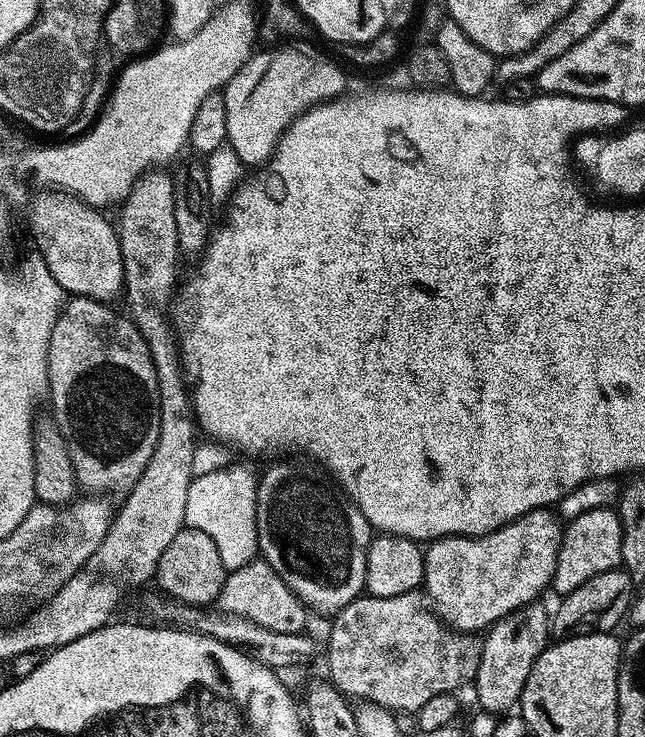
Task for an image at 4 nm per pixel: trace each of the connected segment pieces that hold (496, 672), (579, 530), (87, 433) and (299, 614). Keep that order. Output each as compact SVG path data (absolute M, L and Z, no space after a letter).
M533 602L496 621L485 633L474 681L476 698L481 711L500 716L509 713L519 705L526 678L529 677L537 657L547 648L549 643L549 622L549 611L545 610L540 602Z
M611 507L586 510L586 514L578 514L578 518L567 521L551 587L557 588L561 597L568 596L574 590L578 590L582 582L594 578L594 574L621 567L621 554L622 526L619 511Z
M72 298L67 301L64 313L56 320L56 325L51 325L47 333L48 341L48 392L52 396L51 415L54 417L56 424L60 427L60 432L64 436L66 446L70 450L70 462L74 462L74 474L76 483L81 489L89 488L89 493L100 494L96 492L120 492L127 493L129 489L138 482L142 470L146 470L146 462L150 462L150 454L154 454L154 446L158 443L158 378L154 370L154 362L150 358L150 350L142 338L142 334L136 329L135 324L127 315L115 312L114 309L108 308L107 303L99 300L90 300L87 298Z
M255 558L241 569L234 569L225 575L218 607L221 613L249 620L264 626L266 630L282 634L304 632L304 623L310 617L309 609L290 590L290 586L286 586L286 582L274 574L272 567L263 558Z

